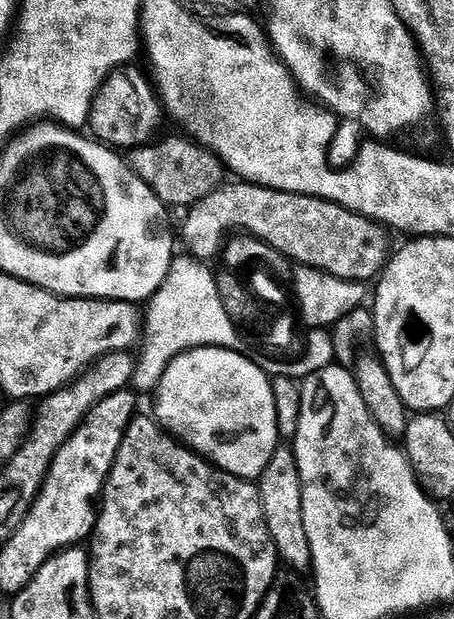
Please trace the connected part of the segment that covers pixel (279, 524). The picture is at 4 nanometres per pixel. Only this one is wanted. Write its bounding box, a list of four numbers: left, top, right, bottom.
[258,448,312,570]

